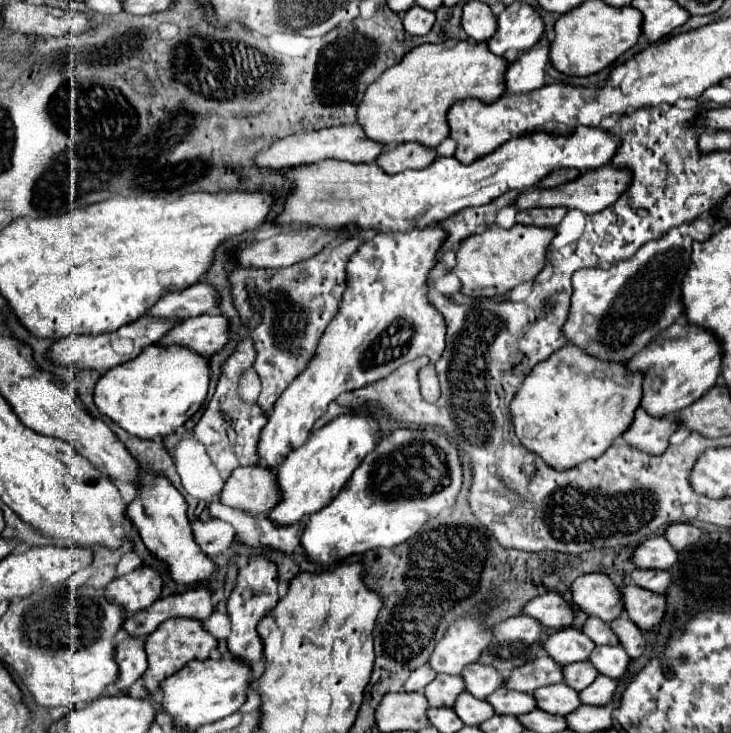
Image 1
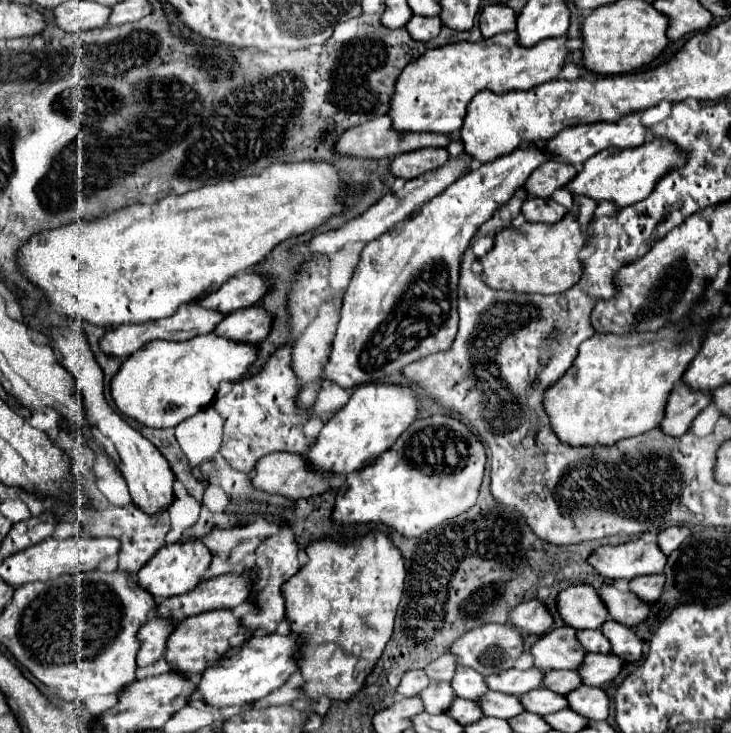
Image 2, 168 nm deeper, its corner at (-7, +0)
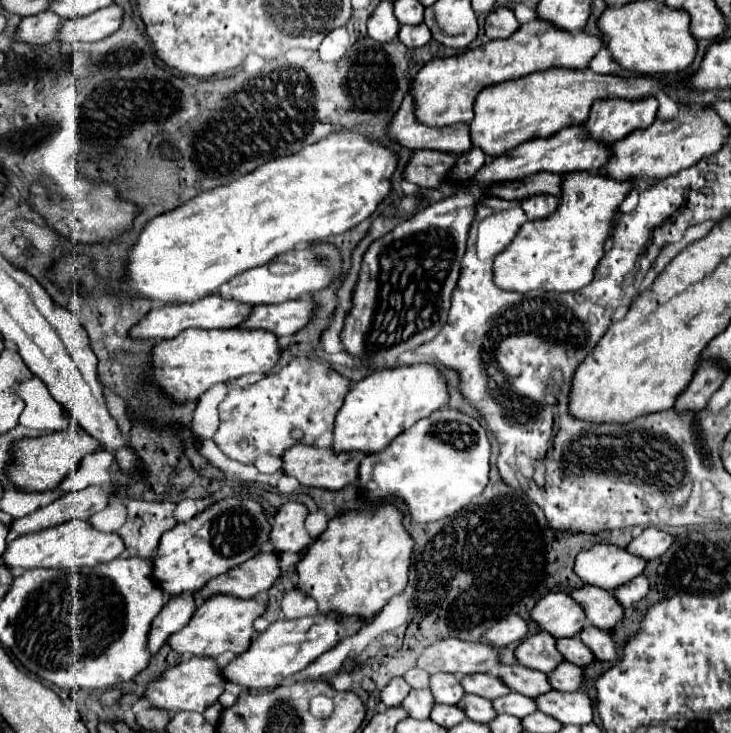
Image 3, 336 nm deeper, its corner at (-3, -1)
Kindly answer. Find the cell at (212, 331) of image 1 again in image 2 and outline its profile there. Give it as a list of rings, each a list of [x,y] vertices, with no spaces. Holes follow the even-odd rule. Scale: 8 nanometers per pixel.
[[[247,307],[241,311],[229,313],[215,329],[217,335],[229,337],[233,341],[243,343],[259,343],[263,341],[273,327],[273,317],[263,307]]]

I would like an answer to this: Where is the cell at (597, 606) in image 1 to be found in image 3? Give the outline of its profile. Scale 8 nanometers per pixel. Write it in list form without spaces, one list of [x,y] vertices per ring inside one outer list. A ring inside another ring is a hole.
[[[549,592],[543,596],[531,610],[531,618],[555,638],[577,636],[587,622],[583,606],[567,592]]]

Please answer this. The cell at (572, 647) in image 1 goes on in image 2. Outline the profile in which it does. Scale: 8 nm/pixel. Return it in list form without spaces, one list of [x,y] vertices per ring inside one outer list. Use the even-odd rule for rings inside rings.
[[[559,627],[537,639],[531,655],[537,669],[577,669],[585,657],[585,649],[575,639],[575,629]]]

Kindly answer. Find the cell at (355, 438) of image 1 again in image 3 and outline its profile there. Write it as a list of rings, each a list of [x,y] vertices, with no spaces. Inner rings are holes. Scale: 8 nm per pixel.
[[[431,364],[399,366],[379,370],[357,382],[345,396],[345,402],[335,418],[333,452],[363,452],[373,454],[383,450],[395,436],[411,428],[417,420],[429,416],[449,400],[441,372]]]

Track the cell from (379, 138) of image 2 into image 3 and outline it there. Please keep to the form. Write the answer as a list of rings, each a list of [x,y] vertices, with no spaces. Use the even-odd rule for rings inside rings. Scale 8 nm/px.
[[[405,96],[399,112],[389,122],[389,138],[405,146],[409,150],[441,150],[449,154],[463,154],[471,148],[469,138],[469,126],[467,124],[455,124],[445,128],[431,128],[425,124],[419,124],[413,116],[413,100],[411,96]]]

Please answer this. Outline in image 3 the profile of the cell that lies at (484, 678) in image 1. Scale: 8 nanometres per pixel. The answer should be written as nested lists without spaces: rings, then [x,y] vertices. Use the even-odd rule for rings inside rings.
[[[445,672],[431,676],[431,692],[437,704],[457,704],[465,694],[461,678],[457,674],[445,674]]]

